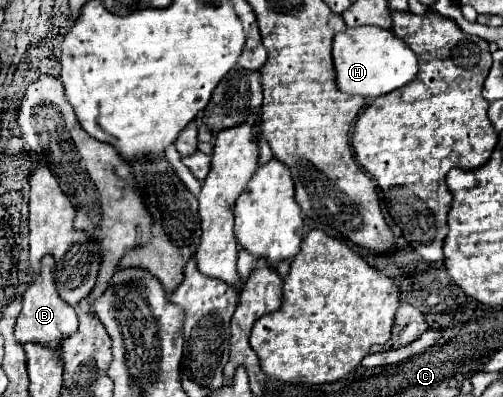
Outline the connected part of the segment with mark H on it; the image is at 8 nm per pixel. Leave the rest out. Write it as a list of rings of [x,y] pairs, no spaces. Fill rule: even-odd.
[[[378,26],[348,28],[346,32],[338,32],[334,36],[332,58],[338,90],[346,94],[360,94],[366,100],[374,100],[400,86],[406,86],[416,78],[418,72],[418,58],[414,52],[390,30]]]

